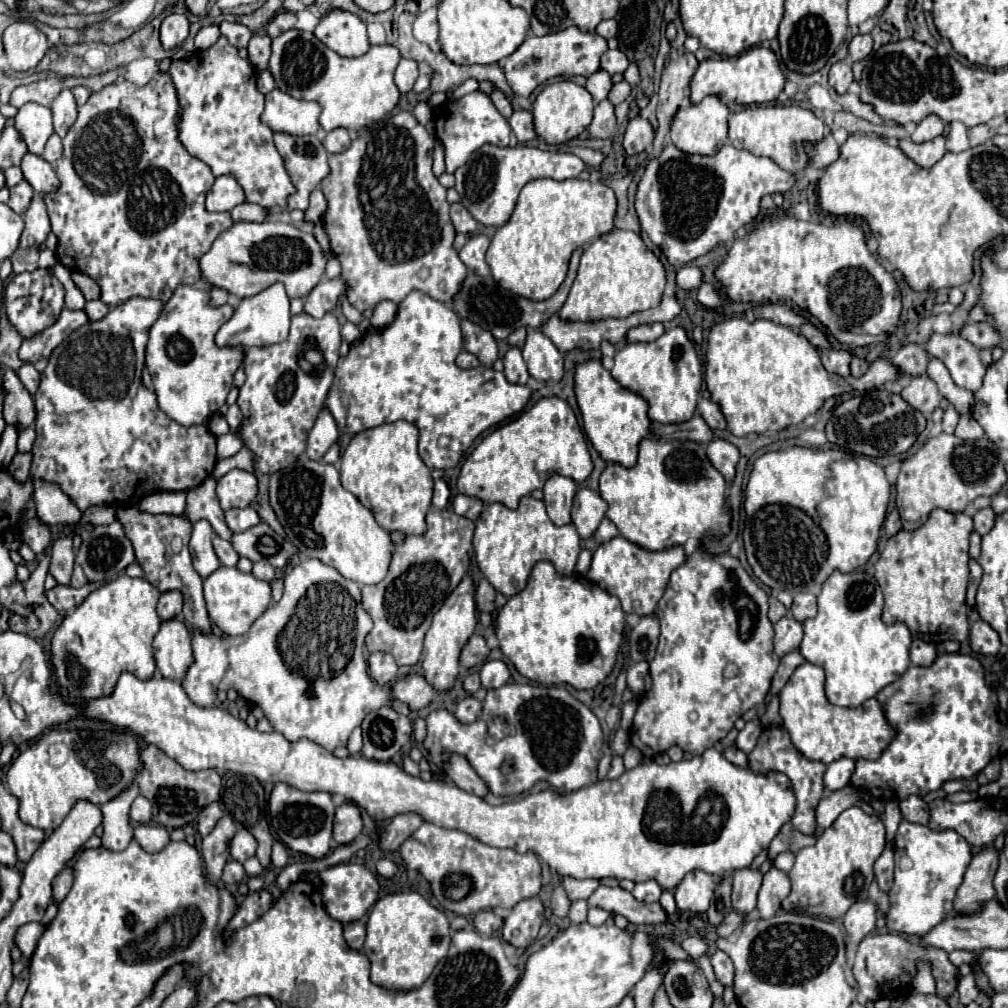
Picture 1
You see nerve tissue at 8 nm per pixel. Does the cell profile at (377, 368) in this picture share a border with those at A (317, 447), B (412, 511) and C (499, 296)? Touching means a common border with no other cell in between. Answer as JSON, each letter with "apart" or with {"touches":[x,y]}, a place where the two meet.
{"A":{"touches":[334,419]},"B":{"touches":[408,422]},"C":{"touches":[456,312]}}

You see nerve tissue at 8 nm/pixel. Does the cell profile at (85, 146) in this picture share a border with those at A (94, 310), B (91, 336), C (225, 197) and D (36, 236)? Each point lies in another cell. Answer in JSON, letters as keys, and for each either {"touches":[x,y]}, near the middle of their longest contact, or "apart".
{"A":{"touches":[106,303]},"B":{"touches":[139,296]},"C":{"touches":[205,201]},"D":{"touches":[47,213]}}

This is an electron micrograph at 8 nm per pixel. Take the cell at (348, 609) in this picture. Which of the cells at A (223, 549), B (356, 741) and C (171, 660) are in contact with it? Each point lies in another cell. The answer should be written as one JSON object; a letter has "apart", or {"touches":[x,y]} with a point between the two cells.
{"A":"apart","B":{"touches":[351,733]},"C":{"touches":[192,656]}}

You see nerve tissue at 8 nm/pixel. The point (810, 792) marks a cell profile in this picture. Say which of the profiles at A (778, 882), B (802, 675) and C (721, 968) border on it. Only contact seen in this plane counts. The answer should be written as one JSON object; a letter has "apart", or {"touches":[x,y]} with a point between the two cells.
{"A":"apart","B":{"touches":[798,749]},"C":"apart"}

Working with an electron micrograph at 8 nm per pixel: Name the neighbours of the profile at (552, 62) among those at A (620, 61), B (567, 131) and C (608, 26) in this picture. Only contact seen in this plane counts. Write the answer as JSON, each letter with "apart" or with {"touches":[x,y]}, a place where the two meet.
{"A":{"touches":[600,57]},"B":{"touches":[545,83]},"C":{"touches":[600,35]}}

